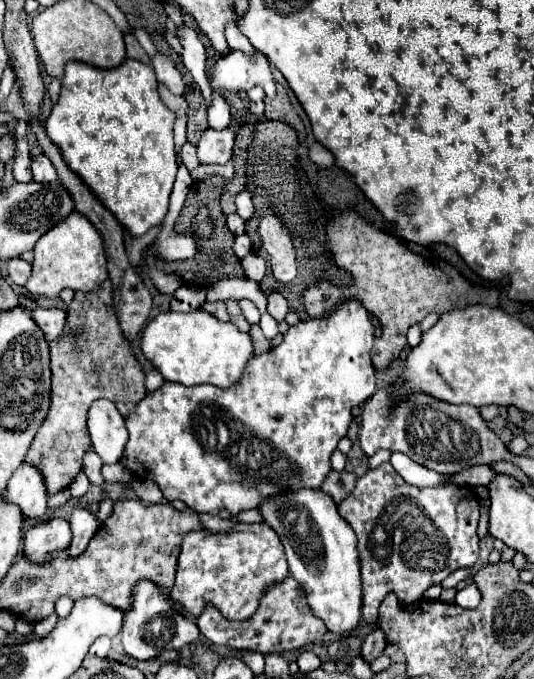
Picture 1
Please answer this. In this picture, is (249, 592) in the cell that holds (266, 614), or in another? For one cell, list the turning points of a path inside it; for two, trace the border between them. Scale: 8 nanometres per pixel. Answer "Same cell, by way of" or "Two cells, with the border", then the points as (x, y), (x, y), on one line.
Two cells, with the border (200, 615), (205, 605), (212, 603), (227, 619), (237, 621), (248, 619), (258, 609), (258, 602), (263, 591), (269, 585), (285, 579), (288, 574)

